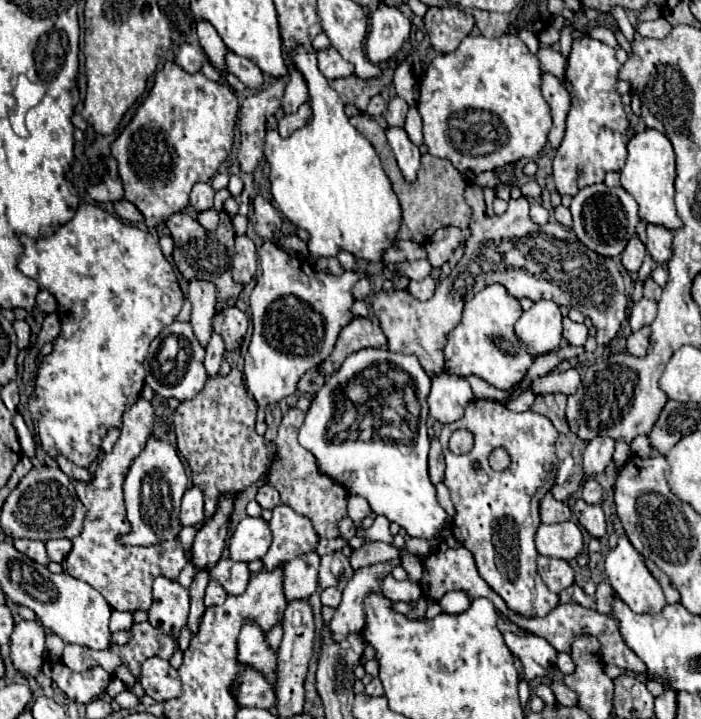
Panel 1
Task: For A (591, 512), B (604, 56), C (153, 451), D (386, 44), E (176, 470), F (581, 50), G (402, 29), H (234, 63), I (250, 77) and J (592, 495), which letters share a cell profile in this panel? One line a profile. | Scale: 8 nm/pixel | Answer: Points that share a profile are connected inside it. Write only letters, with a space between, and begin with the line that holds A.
A
B F
C E
D G
H I
J

